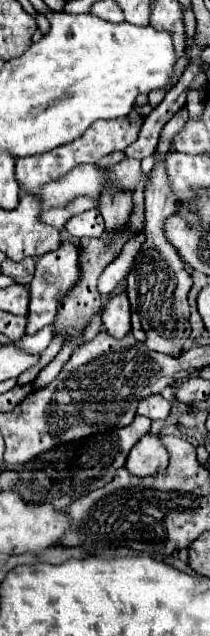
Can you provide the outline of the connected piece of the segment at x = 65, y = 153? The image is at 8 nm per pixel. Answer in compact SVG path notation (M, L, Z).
M128 117L98 121L86 131L86 135L82 135L80 139L76 139L72 143L56 147L54 151L48 151L46 155L32 155L32 157L26 157L26 159L16 159L16 181L26 193L38 195L38 189L42 185L64 177L76 165L82 165L82 163L96 165L104 155L110 155L114 151L124 151L128 145L132 145L138 139L140 127L142 127L142 121L132 123Z

